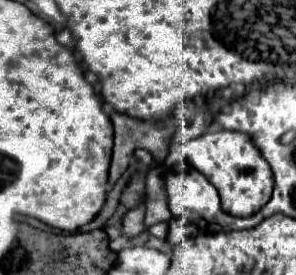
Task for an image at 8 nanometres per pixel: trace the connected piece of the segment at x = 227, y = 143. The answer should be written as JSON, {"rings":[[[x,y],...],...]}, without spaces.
{"rings":[[[208,131],[196,141],[188,143],[188,161],[204,175],[220,193],[224,211],[236,217],[246,217],[256,213],[272,195],[274,179],[268,161],[262,157],[252,137],[240,131]]]}

